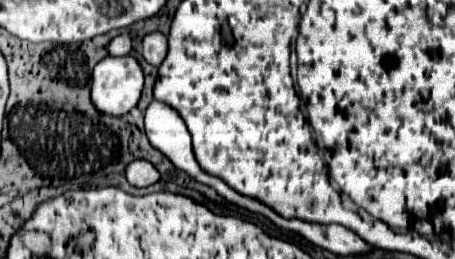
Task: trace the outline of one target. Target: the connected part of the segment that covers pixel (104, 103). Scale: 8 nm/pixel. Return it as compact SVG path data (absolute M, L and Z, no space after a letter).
M132 55L104 57L92 73L92 103L108 115L126 115L140 101L144 73Z

